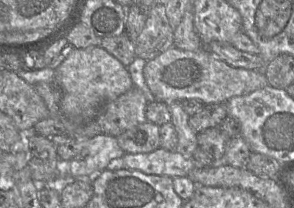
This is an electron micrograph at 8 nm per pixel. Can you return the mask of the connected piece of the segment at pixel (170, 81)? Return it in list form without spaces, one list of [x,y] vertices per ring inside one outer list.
[[[205,45],[203,49],[198,51],[181,50],[173,46],[156,58],[148,60],[143,72],[146,83],[156,100],[166,104],[182,102],[185,99],[198,99],[204,104],[226,103],[232,97],[247,95],[269,85],[263,70],[251,70],[231,66],[214,56]]]

